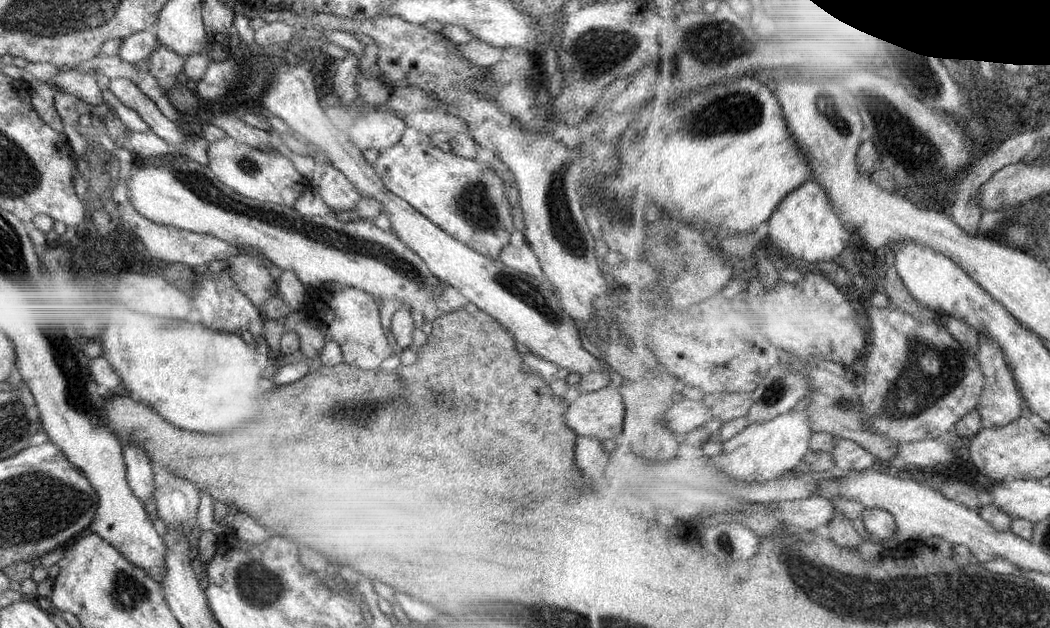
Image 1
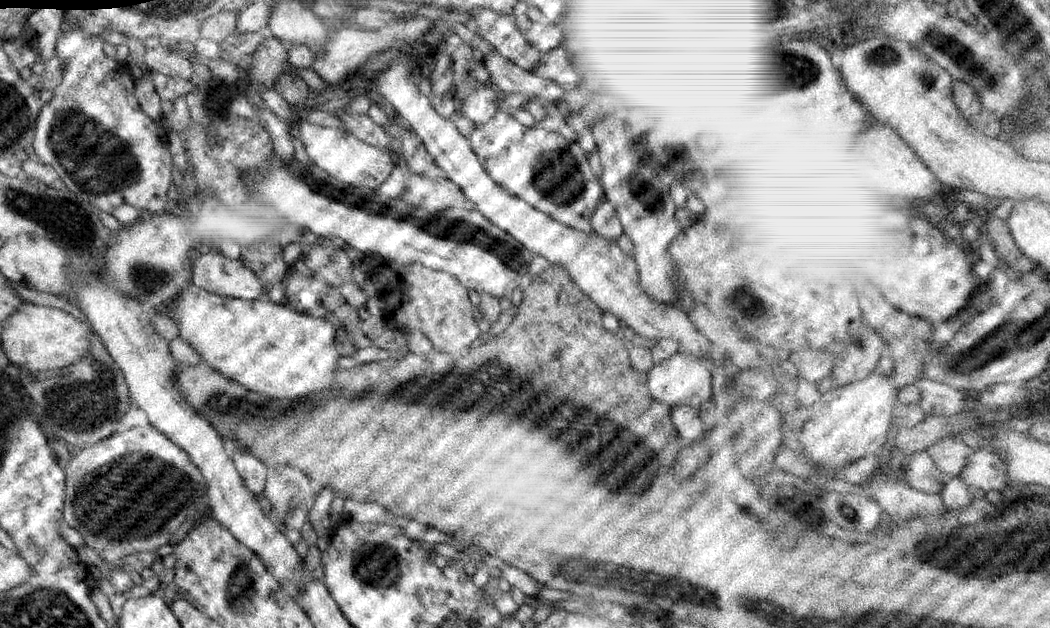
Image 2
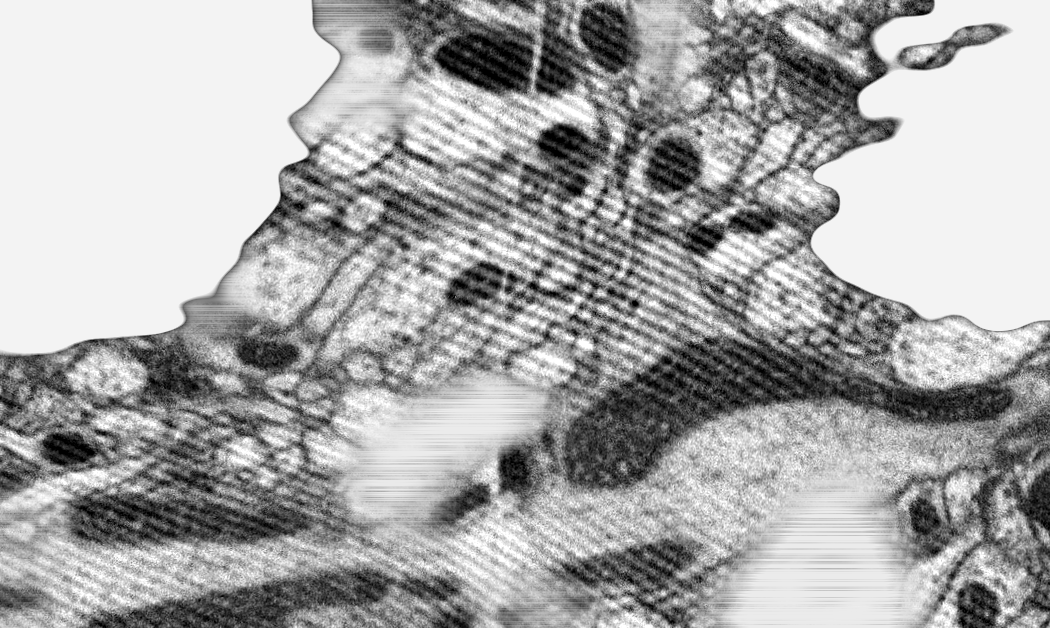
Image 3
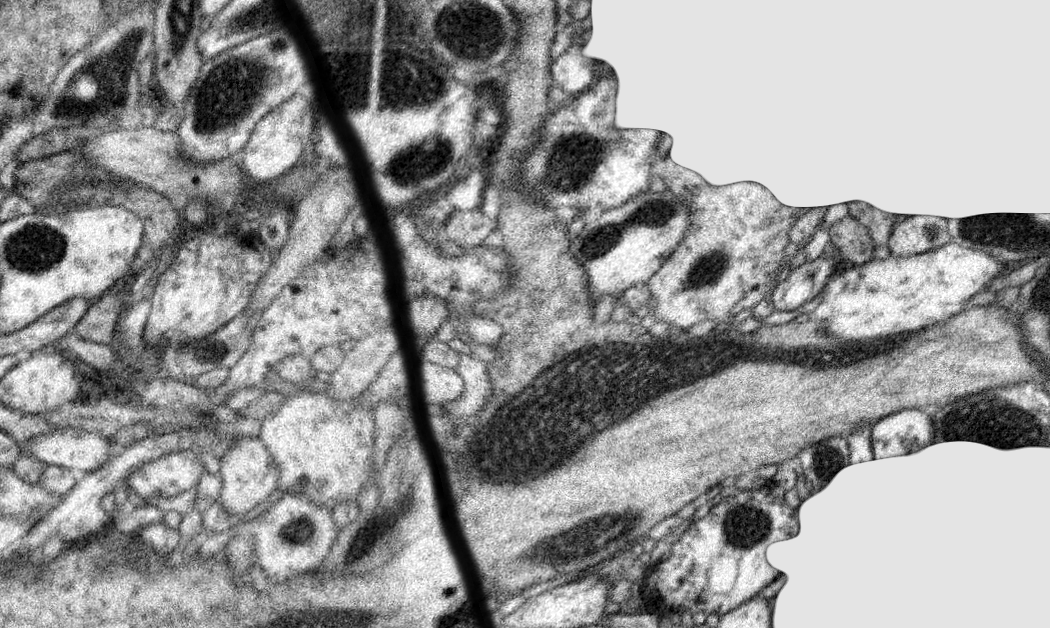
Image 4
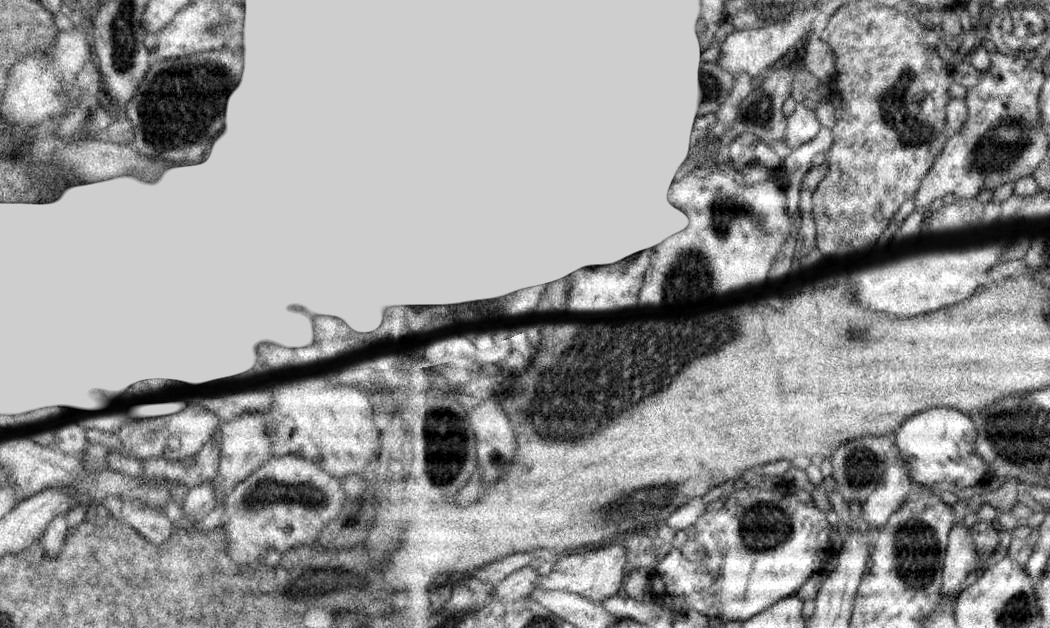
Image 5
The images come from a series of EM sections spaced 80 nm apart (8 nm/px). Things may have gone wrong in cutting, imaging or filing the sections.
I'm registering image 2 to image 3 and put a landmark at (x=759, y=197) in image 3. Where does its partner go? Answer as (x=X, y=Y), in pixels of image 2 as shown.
(x=459, y=206)

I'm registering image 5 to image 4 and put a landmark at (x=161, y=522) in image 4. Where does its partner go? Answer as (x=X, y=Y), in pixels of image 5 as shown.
(x=166, y=484)

